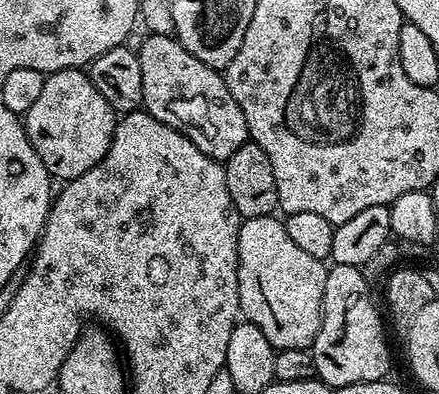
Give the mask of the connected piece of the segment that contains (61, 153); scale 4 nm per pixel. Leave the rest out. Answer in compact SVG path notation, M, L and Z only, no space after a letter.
M63 69L45 76L38 100L30 107L30 111L22 114L22 120L26 135L38 155L38 159L42 159L49 177L57 182L67 183L78 175L90 171L90 167L97 165L106 155L106 151L110 151L118 114L115 109L110 107L110 103L106 103L106 99L102 99L98 87L94 87L94 83L88 78L84 69Z

